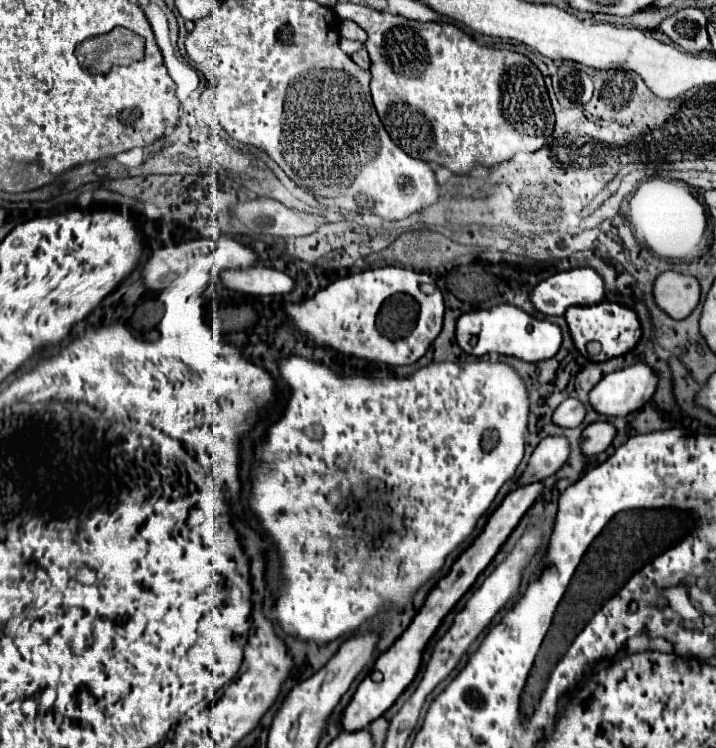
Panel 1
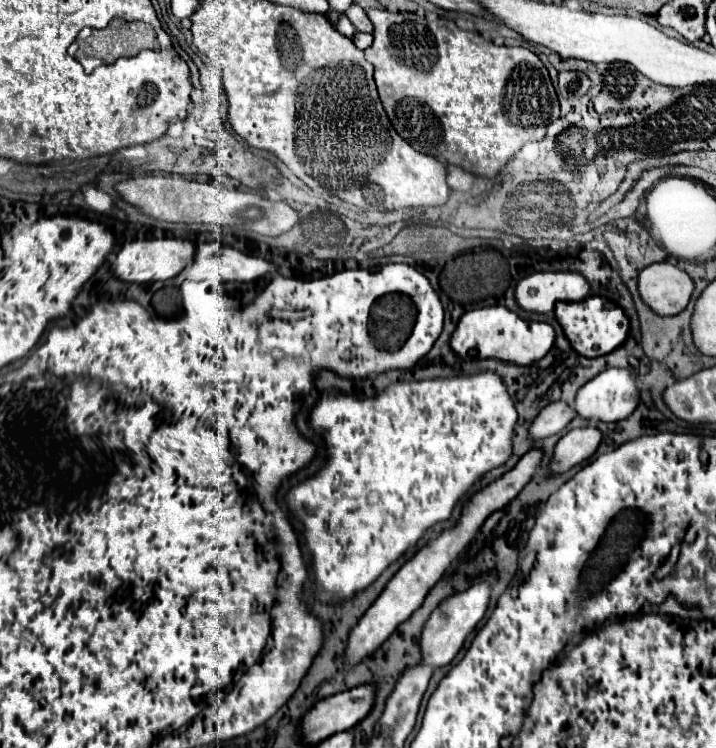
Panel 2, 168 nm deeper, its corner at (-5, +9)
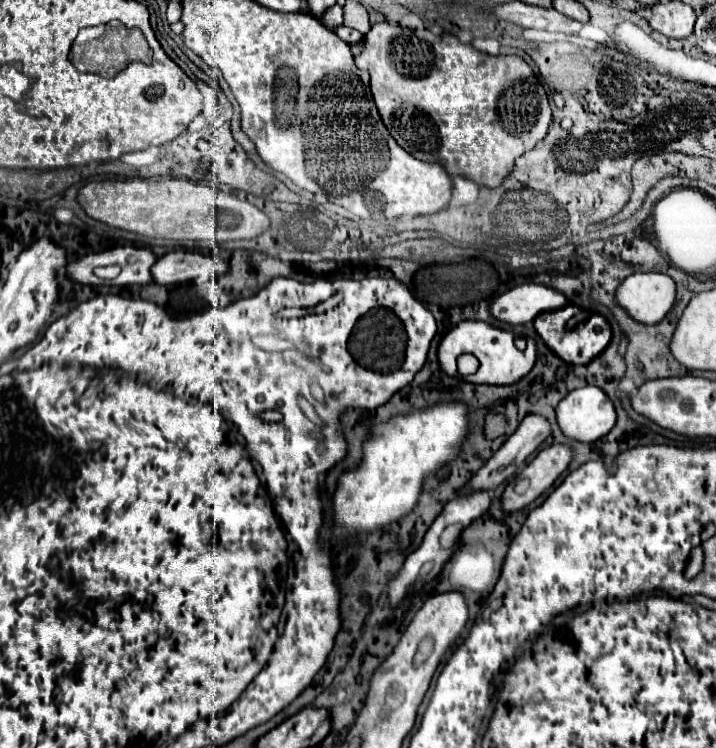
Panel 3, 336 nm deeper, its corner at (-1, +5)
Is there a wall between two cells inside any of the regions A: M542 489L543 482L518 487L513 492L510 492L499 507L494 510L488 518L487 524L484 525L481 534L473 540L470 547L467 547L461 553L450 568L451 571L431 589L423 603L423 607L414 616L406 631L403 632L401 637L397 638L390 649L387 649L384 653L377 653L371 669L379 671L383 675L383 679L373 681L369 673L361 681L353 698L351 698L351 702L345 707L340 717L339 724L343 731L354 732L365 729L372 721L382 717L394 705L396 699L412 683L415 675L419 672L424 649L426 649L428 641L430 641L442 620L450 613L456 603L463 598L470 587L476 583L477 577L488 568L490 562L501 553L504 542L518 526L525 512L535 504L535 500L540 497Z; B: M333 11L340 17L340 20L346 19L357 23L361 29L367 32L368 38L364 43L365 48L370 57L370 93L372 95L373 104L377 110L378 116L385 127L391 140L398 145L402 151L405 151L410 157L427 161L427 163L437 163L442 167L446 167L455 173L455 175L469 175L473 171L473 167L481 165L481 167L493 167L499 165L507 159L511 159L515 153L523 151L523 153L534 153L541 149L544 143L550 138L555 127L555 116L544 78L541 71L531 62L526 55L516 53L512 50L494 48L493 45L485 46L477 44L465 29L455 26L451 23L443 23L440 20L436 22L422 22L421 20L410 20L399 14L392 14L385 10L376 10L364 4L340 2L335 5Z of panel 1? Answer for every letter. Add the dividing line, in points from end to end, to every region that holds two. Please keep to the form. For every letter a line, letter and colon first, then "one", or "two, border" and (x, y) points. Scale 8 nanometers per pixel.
A: one
B: one

